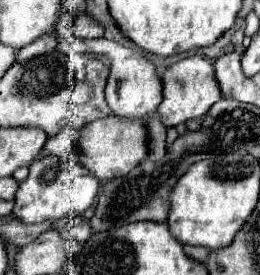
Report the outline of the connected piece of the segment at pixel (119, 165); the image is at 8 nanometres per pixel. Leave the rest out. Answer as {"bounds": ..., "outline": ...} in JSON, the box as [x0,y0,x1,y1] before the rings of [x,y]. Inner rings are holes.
{"bounds":[41,115,147,181],"outline":[[[109,115],[105,119],[91,121],[83,125],[81,129],[67,127],[59,135],[49,137],[41,149],[41,157],[47,157],[47,155],[63,157],[63,153],[67,155],[67,159],[75,159],[75,163],[81,163],[99,181],[107,181],[119,175],[127,175],[127,171],[131,171],[135,165],[139,165],[147,157],[147,133],[141,121],[127,121],[127,119]],[[71,137],[73,137],[73,147],[79,153],[71,151]]]}

